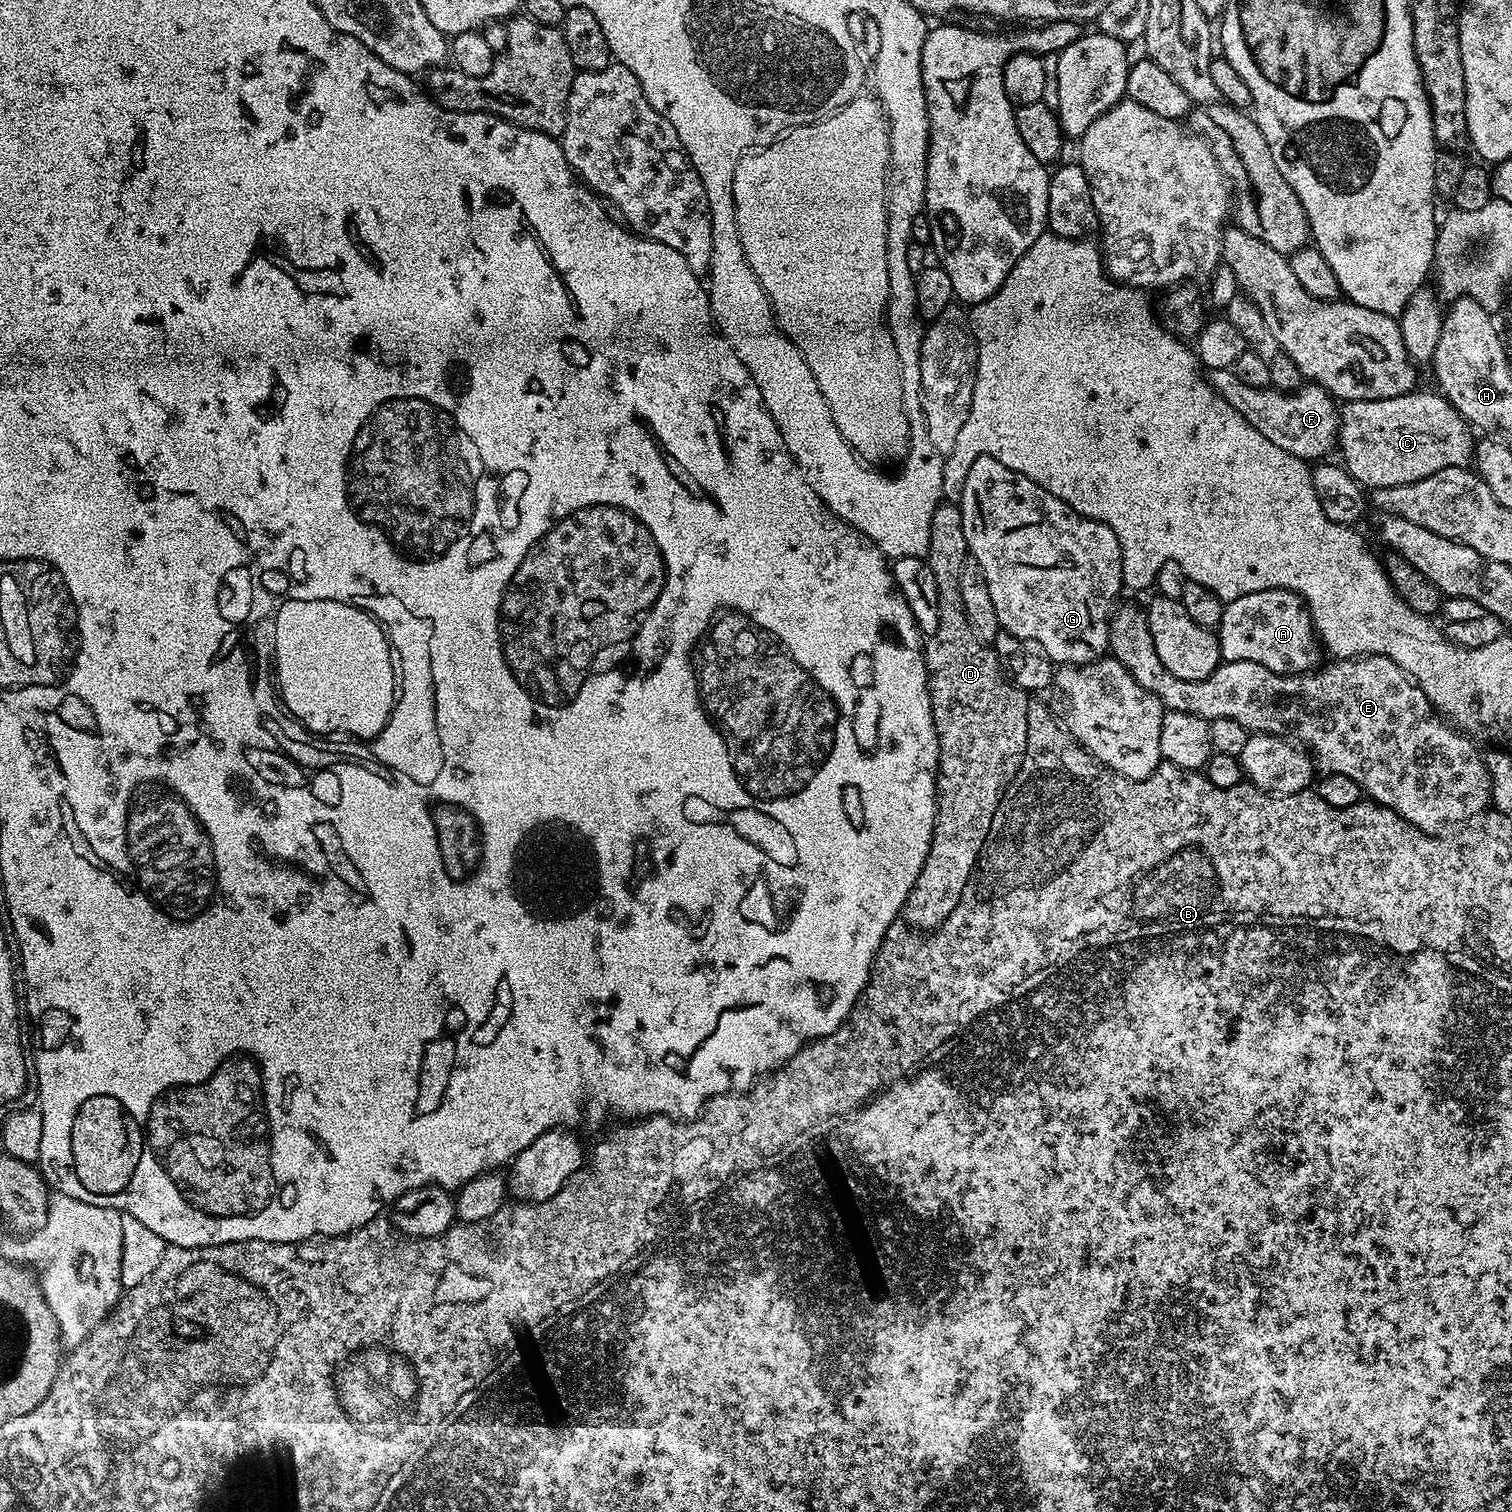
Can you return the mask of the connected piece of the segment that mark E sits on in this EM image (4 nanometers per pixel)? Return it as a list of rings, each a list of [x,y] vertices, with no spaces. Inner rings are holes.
[[[1121,603],[1113,611],[1108,621],[1108,648],[1110,649],[1111,659],[1122,662],[1122,666],[1126,666],[1126,670],[1132,675],[1134,682],[1138,682],[1138,686],[1142,686],[1147,692],[1157,696],[1163,702],[1167,711],[1189,712],[1209,722],[1218,718],[1234,718],[1234,722],[1238,722],[1238,726],[1242,726],[1249,734],[1295,738],[1301,745],[1310,749],[1311,755],[1314,757],[1321,773],[1333,772],[1334,774],[1343,774],[1346,778],[1354,778],[1354,782],[1358,782],[1361,793],[1365,797],[1370,798],[1371,803],[1380,804],[1384,808],[1394,810],[1394,814],[1398,814],[1406,823],[1413,824],[1418,830],[1429,834],[1443,833],[1440,831],[1447,824],[1460,824],[1463,820],[1470,819],[1471,816],[1478,815],[1477,817],[1479,817],[1485,811],[1483,808],[1489,807],[1492,798],[1491,778],[1488,777],[1485,757],[1482,755],[1481,750],[1479,752],[1476,749],[1478,747],[1477,741],[1473,737],[1457,730],[1447,720],[1443,719],[1440,713],[1433,709],[1431,702],[1426,698],[1426,694],[1422,694],[1420,687],[1412,680],[1409,680],[1408,675],[1397,664],[1390,662],[1390,658],[1385,656],[1357,656],[1350,660],[1328,662],[1332,664],[1326,665],[1327,663],[1325,663],[1311,672],[1298,672],[1294,676],[1284,676],[1281,672],[1266,670],[1266,666],[1262,666],[1258,662],[1239,660],[1238,662],[1221,662],[1205,680],[1183,680],[1182,678],[1174,678],[1174,674],[1170,674],[1166,670],[1166,666],[1162,666],[1162,661],[1158,659],[1158,650],[1154,650],[1154,638],[1150,638],[1147,611],[1141,605],[1139,608],[1136,604],[1123,604]]]

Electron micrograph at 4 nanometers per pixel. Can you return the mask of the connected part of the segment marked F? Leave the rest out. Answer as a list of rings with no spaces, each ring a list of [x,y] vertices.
[[[1231,367],[1209,371],[1206,379],[1223,400],[1230,402],[1230,406],[1234,406],[1234,410],[1238,410],[1254,430],[1258,430],[1258,434],[1266,434],[1266,438],[1270,438],[1274,446],[1282,446],[1286,454],[1294,454],[1305,462],[1316,462],[1327,457],[1324,455],[1331,448],[1337,447],[1340,428],[1338,404],[1320,385],[1308,382],[1289,393],[1271,386],[1251,388],[1238,379]]]

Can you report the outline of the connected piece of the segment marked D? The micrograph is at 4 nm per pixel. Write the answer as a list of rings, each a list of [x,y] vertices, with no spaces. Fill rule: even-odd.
[[[941,502],[934,510],[934,518],[930,518],[930,546],[926,557],[937,578],[940,621],[936,632],[929,635],[923,645],[924,665],[928,671],[928,693],[940,747],[940,767],[936,774],[936,821],[930,850],[906,898],[902,913],[903,923],[913,930],[939,928],[954,910],[954,906],[958,906],[962,890],[976,869],[976,860],[988,837],[990,822],[998,810],[1000,799],[1008,791],[1008,784],[1014,778],[1026,750],[1029,697],[1024,690],[1014,686],[1007,675],[1004,677],[1005,669],[995,651],[973,634],[960,601],[958,578],[962,562],[967,559],[966,533],[962,530],[959,507],[952,502]]]

